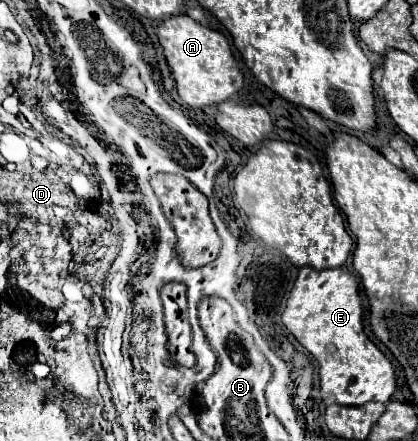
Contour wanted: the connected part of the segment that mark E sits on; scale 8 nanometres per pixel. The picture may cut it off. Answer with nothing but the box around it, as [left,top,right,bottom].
[283,266,395,406]

